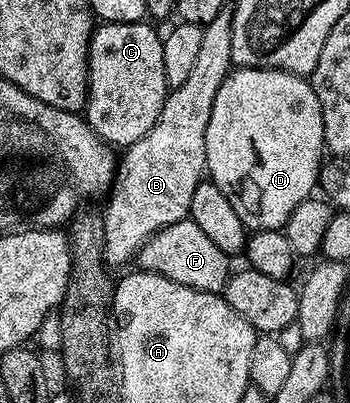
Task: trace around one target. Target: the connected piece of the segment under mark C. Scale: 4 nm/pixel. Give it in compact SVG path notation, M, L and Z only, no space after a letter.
M147 22L137 24L100 23L91 33L87 47L87 106L85 119L95 135L105 144L126 146L145 138L165 106L168 86L165 82L165 54L163 36L155 33Z

